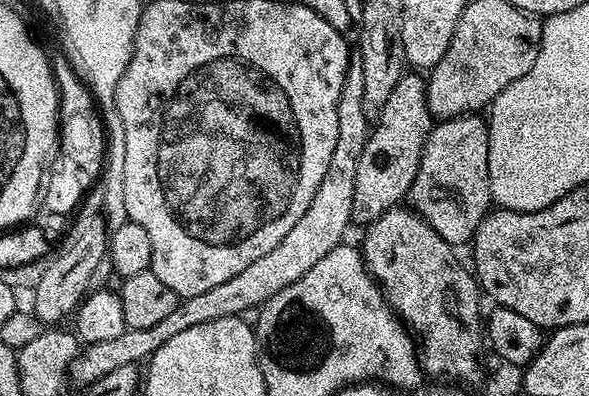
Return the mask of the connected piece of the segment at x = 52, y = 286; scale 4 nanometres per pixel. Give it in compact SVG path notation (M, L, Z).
M93 189L84 196L83 203L76 208L71 220L72 228L64 235L64 240L55 248L50 258L46 274L38 280L38 285L31 292L30 311L44 325L58 325L62 319L71 316L87 292L89 276L93 268L106 258L110 228L104 222L104 196Z

